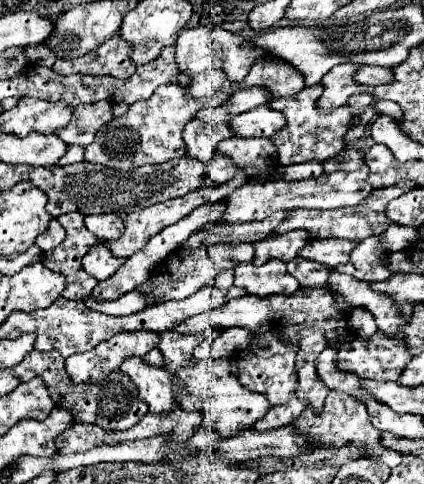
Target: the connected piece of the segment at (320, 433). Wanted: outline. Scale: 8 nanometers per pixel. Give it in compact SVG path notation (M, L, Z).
M332 390L318 416L312 412L312 408L306 408L296 418L296 422L292 426L296 426L296 430L300 430L300 434L308 434L308 442L312 442L312 446L316 446L316 448L340 448L340 446L346 446L346 444L354 444L360 450L364 450L364 454L362 454L364 458L376 458L378 462L384 462L390 468L396 468L402 462L400 452L394 452L394 450L384 448L380 444L380 438L382 438L380 430L376 430L372 426L364 402L352 398L344 392L334 392Z

